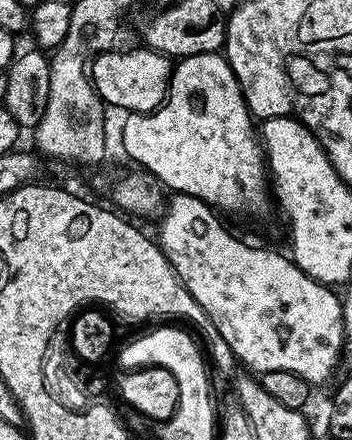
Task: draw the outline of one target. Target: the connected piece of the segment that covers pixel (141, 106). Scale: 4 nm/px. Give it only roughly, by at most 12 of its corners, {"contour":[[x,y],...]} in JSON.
{"contour":[[140,46],[89,65],[104,105],[163,107],[172,57]]}

